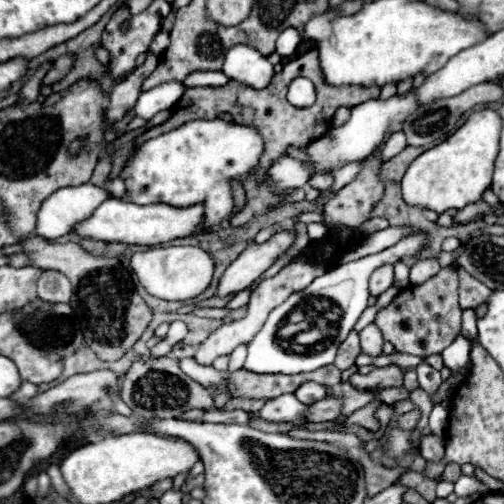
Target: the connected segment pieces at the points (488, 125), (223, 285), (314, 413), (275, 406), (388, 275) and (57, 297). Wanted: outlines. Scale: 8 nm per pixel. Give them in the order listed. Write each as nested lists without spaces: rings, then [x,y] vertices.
[[[492,109],[476,111],[468,121],[446,141],[418,155],[402,179],[402,197],[406,205],[432,209],[438,215],[448,209],[464,209],[470,203],[478,203],[484,191],[492,185],[494,163],[498,157],[502,119]]]
[[[280,231],[276,233],[276,237],[270,237],[262,245],[248,243],[248,247],[238,255],[238,259],[232,261],[232,265],[224,271],[216,289],[216,297],[228,297],[250,287],[250,283],[256,281],[274,263],[274,259],[292,245],[292,241],[292,233]]]
[[[326,397],[326,399],[310,405],[308,421],[314,421],[314,423],[334,421],[340,415],[342,415],[342,397]]]
[[[280,395],[276,399],[266,401],[266,405],[260,409],[260,417],[264,421],[272,423],[290,423],[290,425],[306,425],[306,405],[302,405],[296,395]]]
[[[392,265],[378,267],[370,277],[370,295],[374,297],[382,295],[388,287],[392,287],[392,283],[394,283],[394,267]]]
[[[42,271],[38,279],[38,297],[46,303],[68,303],[72,285],[60,271]]]

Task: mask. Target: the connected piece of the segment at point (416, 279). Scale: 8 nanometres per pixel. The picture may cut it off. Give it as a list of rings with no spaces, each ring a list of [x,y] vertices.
[[[434,257],[430,259],[418,259],[412,267],[410,267],[410,283],[412,285],[420,285],[424,281],[428,281],[430,277],[434,277],[440,271],[440,265]]]

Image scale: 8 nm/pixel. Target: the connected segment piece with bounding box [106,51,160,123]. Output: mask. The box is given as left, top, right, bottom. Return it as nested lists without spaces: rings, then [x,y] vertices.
[[[148,51],[146,61],[144,61],[140,67],[136,67],[134,73],[128,75],[122,83],[114,85],[114,89],[112,89],[112,93],[110,93],[110,105],[108,105],[108,109],[106,109],[106,119],[108,119],[110,123],[122,119],[124,113],[136,105],[138,95],[142,93],[142,89],[140,89],[140,87],[142,87],[142,81],[156,69],[158,61],[160,61],[160,59],[158,59],[152,51]]]

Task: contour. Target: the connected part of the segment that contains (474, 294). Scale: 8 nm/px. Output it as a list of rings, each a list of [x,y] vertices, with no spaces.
[[[458,267],[458,273],[460,273],[460,307],[476,309],[490,297],[490,289],[482,281],[468,275],[462,267]]]

